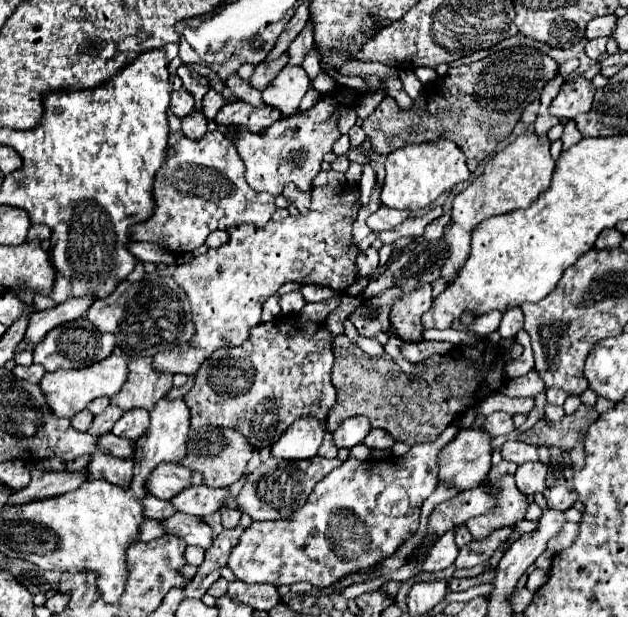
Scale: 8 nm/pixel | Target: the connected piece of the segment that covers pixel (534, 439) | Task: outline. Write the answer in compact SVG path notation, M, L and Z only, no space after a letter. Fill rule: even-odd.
M579 405L577 411L573 411L571 415L563 415L555 423L545 421L545 417L541 417L533 425L533 429L520 434L519 440L531 443L535 447L539 447L539 445L545 445L545 447L555 445L555 447L561 447L561 449L569 451L581 439L581 431L587 431L587 427L597 417L599 417L599 413L595 411L595 407Z

